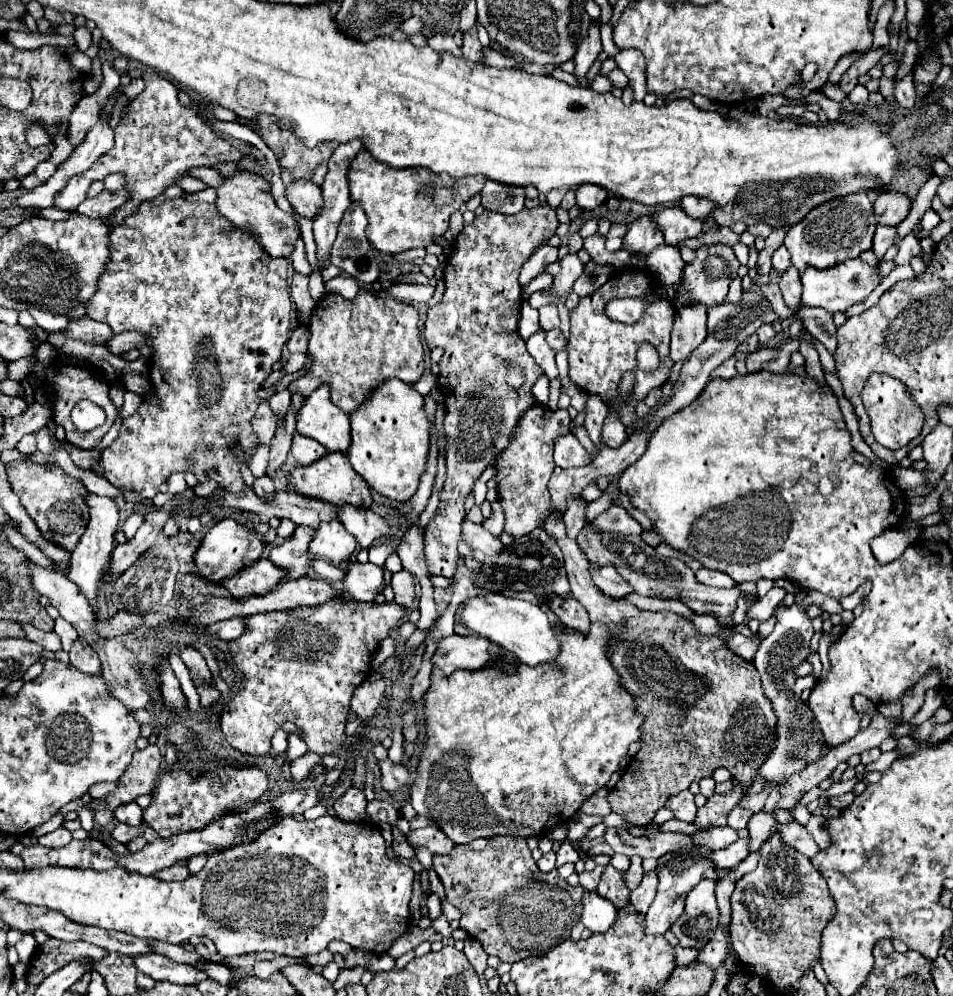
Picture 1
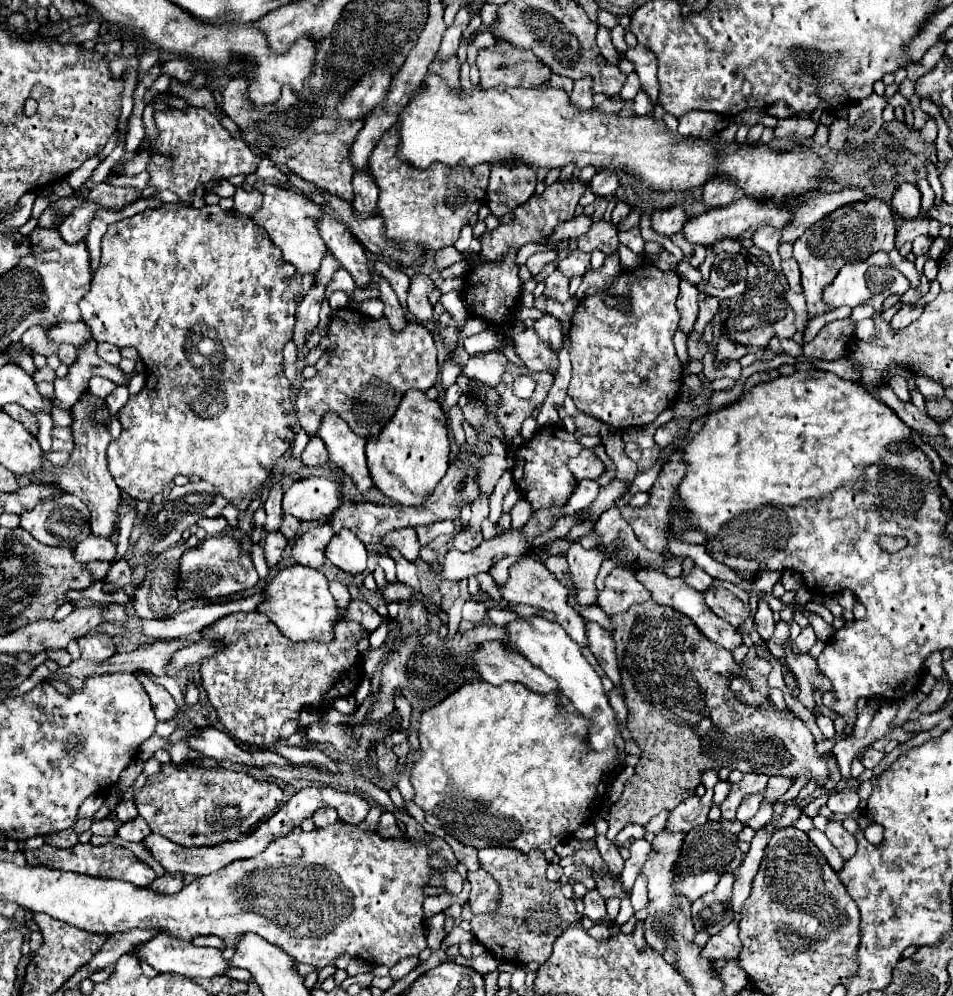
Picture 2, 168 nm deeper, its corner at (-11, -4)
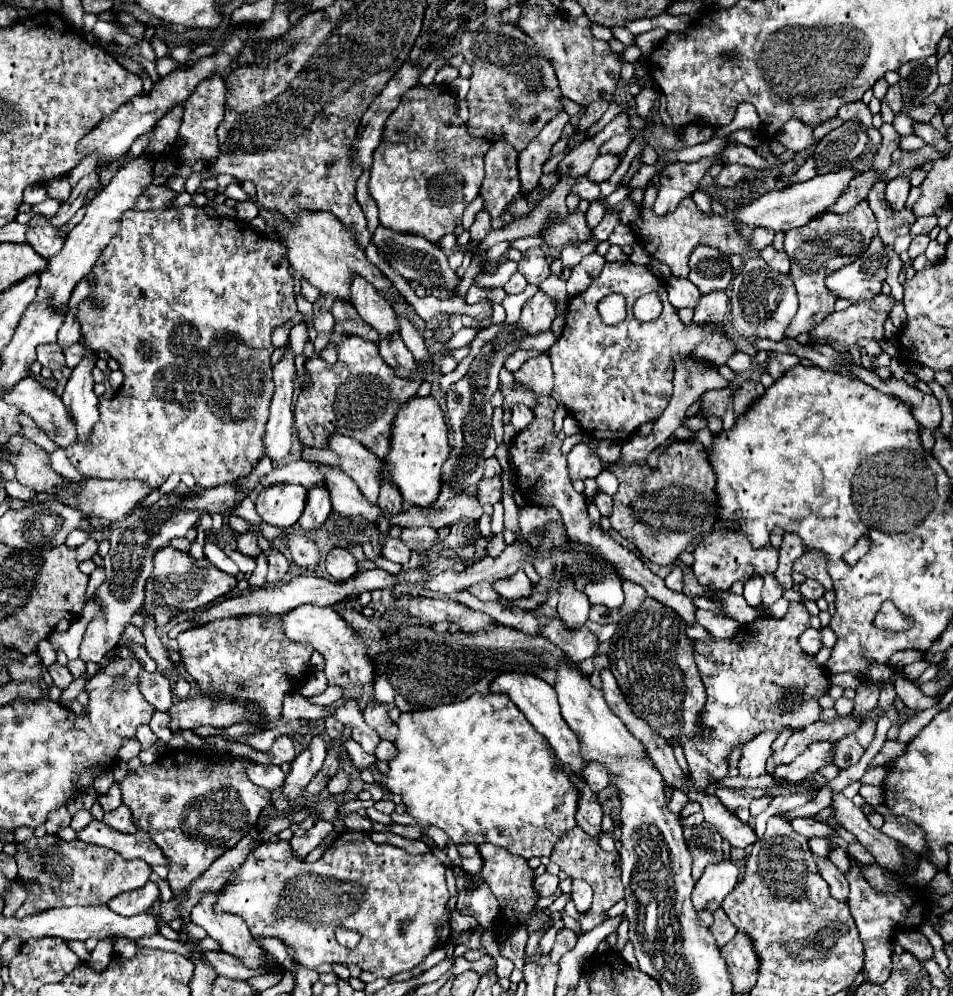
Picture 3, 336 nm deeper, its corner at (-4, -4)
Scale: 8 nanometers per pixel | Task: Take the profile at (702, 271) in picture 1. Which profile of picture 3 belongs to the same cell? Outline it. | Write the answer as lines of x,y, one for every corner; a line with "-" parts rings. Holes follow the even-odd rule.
697,246
689,258
689,280
705,294
725,290
733,280
733,268
717,248

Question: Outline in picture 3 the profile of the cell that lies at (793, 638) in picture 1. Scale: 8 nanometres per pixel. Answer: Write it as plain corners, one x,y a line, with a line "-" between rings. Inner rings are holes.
807,628
807,630
799,636
799,642
801,642
801,648
803,648
807,654
815,654
815,652
821,648
819,630
815,630
815,628

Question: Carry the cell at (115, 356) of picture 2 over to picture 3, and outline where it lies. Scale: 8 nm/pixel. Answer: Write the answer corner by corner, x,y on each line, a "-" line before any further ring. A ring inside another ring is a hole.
73,344
73,346
65,348
63,354
65,354
65,360
67,360
67,366
75,368
83,360
83,356
85,356
83,352
87,352
87,348
83,344

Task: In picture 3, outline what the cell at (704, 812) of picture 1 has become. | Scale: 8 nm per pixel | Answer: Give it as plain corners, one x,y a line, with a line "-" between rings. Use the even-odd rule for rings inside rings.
761,732
751,742
743,746
743,756
739,760
739,774
745,778
763,776
767,758
771,756
771,744
779,736
779,732

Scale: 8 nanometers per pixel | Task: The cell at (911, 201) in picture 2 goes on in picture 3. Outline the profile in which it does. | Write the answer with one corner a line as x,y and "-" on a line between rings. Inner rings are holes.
899,176
899,178
895,178
887,184
885,198
887,198
887,202
891,204
893,210
903,210
905,208
905,202
909,198
909,190
911,190
911,184
905,176

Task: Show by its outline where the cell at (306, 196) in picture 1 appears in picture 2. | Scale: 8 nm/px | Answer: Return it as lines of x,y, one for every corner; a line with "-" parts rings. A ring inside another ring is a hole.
324,214
324,220
320,220
320,232
328,250
338,260
340,268
344,268
354,278
356,286
362,290
370,288
372,272
366,252
358,244
358,240
346,230
346,226
338,224
330,214

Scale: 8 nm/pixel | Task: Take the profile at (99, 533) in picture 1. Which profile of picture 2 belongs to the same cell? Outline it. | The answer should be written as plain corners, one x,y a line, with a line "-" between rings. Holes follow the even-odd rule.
84,392
78,402
70,408
72,412
72,432
74,432
74,450
70,456
70,462
62,468
54,466
54,480
58,484
64,484
66,492
76,494
90,510
92,518
90,518
90,526
92,526
92,534
100,536
100,538
110,538
114,534
114,526
118,520
118,508
116,508
116,500
120,500
120,490
116,488
116,482
112,480
110,472
108,472
108,462
106,462
106,448
112,440
108,426
98,422
92,412
96,408
102,408
104,400

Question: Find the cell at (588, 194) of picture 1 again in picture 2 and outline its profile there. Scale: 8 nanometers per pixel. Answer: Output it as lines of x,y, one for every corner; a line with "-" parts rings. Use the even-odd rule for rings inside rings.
600,170
592,180
590,180
590,188
596,196
604,196
604,198
610,198
616,188
618,188
618,174
616,172
610,172
610,170

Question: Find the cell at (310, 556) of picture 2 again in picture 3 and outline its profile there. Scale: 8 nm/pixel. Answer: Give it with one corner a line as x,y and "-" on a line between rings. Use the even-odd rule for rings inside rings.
325,486
309,488
307,506
303,510
303,516
299,518
299,526
305,530
319,530
323,526
323,522
329,518
331,510
333,508
331,508
329,492

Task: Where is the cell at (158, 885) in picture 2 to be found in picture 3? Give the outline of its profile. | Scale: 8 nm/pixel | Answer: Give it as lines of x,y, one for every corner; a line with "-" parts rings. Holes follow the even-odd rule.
147,882
143,888
137,888
133,892
123,892
121,896
115,896
109,902
109,908
121,916
137,916
141,912
145,912
147,908
151,908
151,904
155,900
161,898
159,886
157,882

